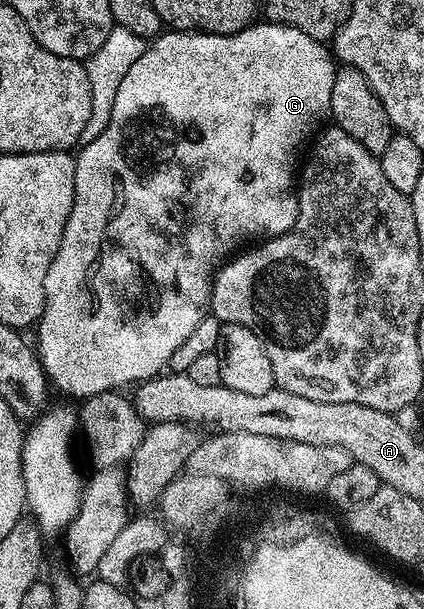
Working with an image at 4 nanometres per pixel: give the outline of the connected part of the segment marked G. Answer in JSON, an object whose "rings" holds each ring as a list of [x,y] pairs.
{"rings":[[[255,22],[249,28],[240,30],[231,36],[213,36],[207,32],[175,32],[173,30],[166,30],[147,43],[144,54],[140,54],[138,61],[128,70],[128,75],[120,81],[120,91],[116,94],[116,102],[112,106],[112,118],[108,122],[108,126],[104,126],[104,134],[100,134],[100,138],[96,138],[92,142],[81,145],[80,151],[82,153],[77,153],[76,156],[76,194],[74,195],[72,214],[68,214],[68,222],[64,226],[64,234],[60,238],[60,246],[56,250],[56,258],[52,258],[52,266],[48,266],[48,274],[44,274],[46,305],[42,311],[42,319],[36,325],[36,331],[39,332],[36,352],[42,361],[47,377],[53,383],[55,380],[62,387],[70,388],[72,395],[78,396],[77,398],[85,398],[95,396],[101,392],[125,389],[125,384],[132,384],[134,386],[139,382],[155,379],[169,365],[172,358],[172,350],[177,350],[184,343],[184,338],[188,338],[188,334],[192,334],[195,326],[208,315],[210,295],[214,289],[214,277],[223,261],[235,250],[241,249],[251,242],[271,240],[273,236],[282,236],[285,232],[291,232],[294,229],[294,223],[298,217],[298,193],[296,191],[296,169],[300,164],[300,156],[298,160],[298,147],[306,139],[309,141],[323,127],[322,119],[325,121],[329,117],[330,103],[332,102],[332,82],[334,81],[335,71],[335,57],[332,55],[331,49],[323,41],[316,38],[308,38],[308,34],[283,24]]]}

